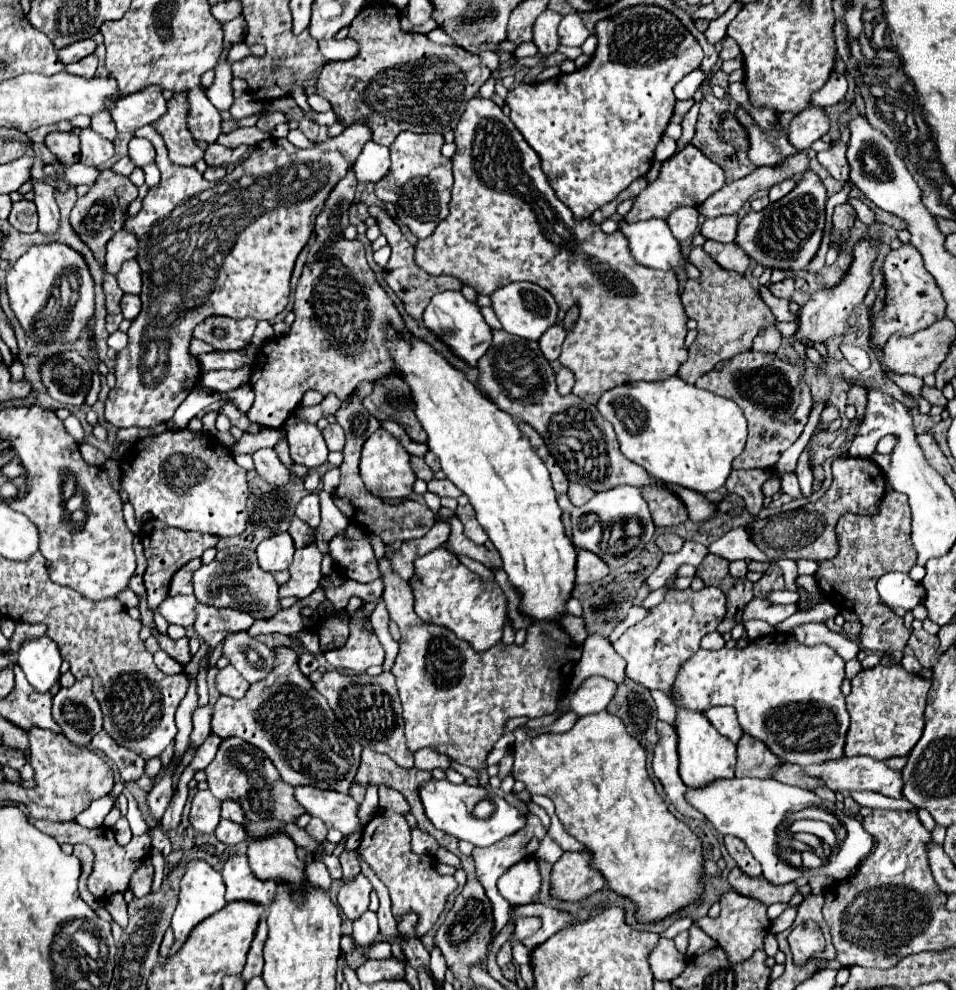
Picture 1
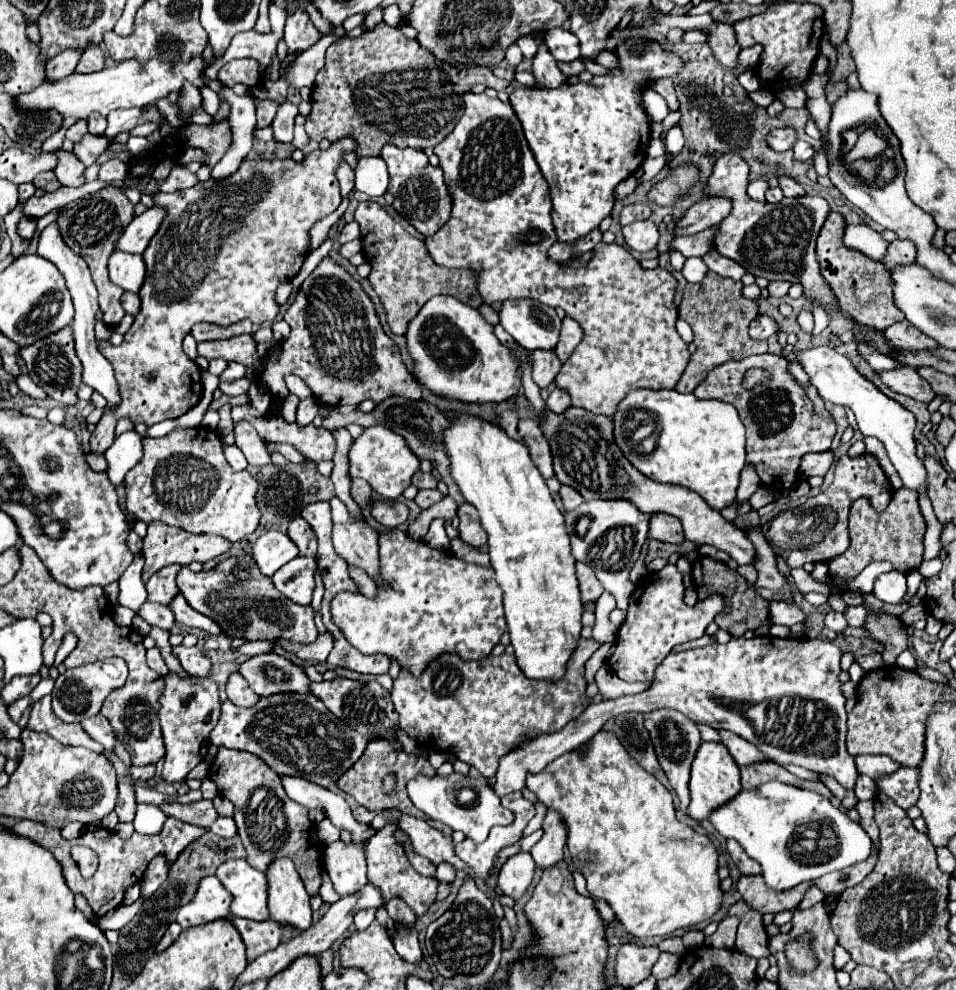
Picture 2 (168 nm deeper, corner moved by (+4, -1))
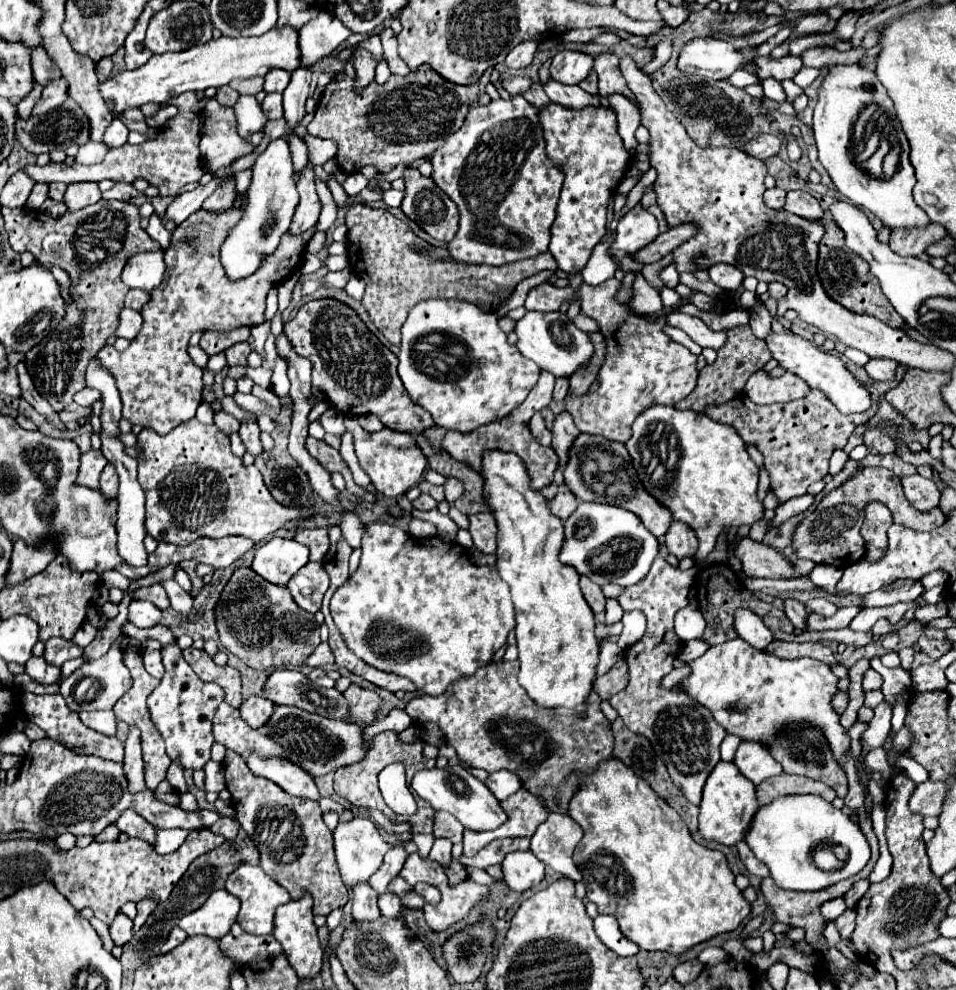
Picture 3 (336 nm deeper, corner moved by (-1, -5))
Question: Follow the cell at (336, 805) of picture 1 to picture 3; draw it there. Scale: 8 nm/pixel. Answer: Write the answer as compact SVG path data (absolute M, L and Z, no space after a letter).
M253 753L247 757L247 765L253 773L277 783L283 791L287 791L293 797L319 801L319 789L317 789L313 777L309 773L305 773L303 769L299 769L297 765L293 765L291 761L279 759L279 757L263 759Z

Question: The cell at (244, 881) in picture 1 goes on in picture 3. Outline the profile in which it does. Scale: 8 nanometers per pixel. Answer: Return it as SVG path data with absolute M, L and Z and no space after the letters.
M239 865L227 877L225 889L231 895L237 895L241 899L241 911L237 915L237 923L247 933L253 933L253 935L269 935L269 933L273 933L273 913L275 913L275 909L281 903L287 903L291 899L289 893L287 893L287 889L283 889L271 877L267 877L261 867L253 867L253 865Z

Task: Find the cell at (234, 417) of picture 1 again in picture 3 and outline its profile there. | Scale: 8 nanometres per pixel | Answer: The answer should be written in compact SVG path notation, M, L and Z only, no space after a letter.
M217 411L217 413L215 413L215 425L217 425L223 433L227 433L227 435L239 431L239 421L237 421L233 415L225 413L225 411Z

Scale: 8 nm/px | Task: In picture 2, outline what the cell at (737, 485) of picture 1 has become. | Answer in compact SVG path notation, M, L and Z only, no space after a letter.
M752 531L752 533L748 533L748 537L752 537L752 543L756 545L756 549L760 553L760 561L756 561L756 565L754 565L758 571L756 587L766 587L774 593L780 593L780 589L786 585L786 579L776 569L776 555L774 555L772 547L764 539L762 531Z

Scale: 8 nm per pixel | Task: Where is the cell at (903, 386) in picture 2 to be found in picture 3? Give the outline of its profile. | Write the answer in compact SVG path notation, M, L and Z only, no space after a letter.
M871 359L865 365L865 371L875 381L891 381L893 373L897 373L897 363L891 361L891 359Z

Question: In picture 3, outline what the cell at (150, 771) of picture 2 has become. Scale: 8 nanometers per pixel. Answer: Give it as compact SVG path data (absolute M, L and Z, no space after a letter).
M167 779L161 781L161 785L157 785L157 789L153 791L153 795L155 795L155 799L159 799L159 801L163 801L163 803L179 805L179 795L177 795L177 791L169 785Z

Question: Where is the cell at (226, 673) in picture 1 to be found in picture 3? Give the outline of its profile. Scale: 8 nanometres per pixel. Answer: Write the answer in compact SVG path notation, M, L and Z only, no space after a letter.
M251 695L247 697L243 703L241 703L241 717L247 721L247 725L251 727L261 727L273 713L275 705L269 701L269 699L263 699L263 697L257 697L257 695Z

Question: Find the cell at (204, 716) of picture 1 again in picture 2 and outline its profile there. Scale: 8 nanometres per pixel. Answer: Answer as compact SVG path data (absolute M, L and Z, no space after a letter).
M168 673L164 677L164 691L158 699L160 709L160 727L164 737L164 781L172 783L176 779L186 779L188 771L204 761L210 747L210 731L216 725L216 717L220 713L220 697L218 685L212 679L204 677L180 677L176 673Z

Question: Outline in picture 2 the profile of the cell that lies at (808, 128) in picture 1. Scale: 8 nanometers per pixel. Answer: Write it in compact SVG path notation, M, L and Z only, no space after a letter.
M782 127L782 129L772 129L766 135L766 145L774 151L788 151L796 143L796 131L792 127Z

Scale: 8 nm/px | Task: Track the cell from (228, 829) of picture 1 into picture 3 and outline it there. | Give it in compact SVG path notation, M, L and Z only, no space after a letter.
M221 817L215 825L211 825L209 827L213 833L217 833L217 835L223 835L225 839L233 839L235 835L237 835L237 831L239 831L239 823L235 821L235 819L227 819L227 817Z

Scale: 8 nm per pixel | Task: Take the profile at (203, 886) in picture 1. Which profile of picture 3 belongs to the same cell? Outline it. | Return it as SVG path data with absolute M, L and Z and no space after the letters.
M225 889L213 891L209 899L193 913L181 917L179 927L187 931L187 935L207 935L213 939L221 939L237 919L239 905L237 897L227 893Z

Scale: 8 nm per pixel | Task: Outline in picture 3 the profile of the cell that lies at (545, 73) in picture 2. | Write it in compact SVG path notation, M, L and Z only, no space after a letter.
M549 79L543 85L543 91L549 95L549 99L553 103L565 105L569 109L583 109L587 105L599 105L599 99L595 95L589 95L587 91L583 91L579 85L561 85L555 79Z

